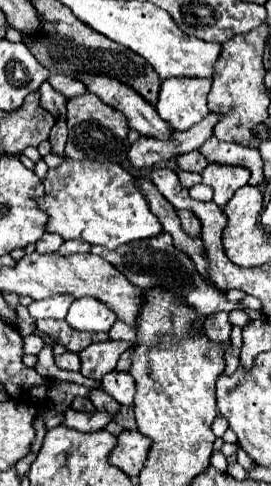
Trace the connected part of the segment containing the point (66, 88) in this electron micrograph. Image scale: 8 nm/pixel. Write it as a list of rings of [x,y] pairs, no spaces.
[[[54,74],[54,76],[50,76],[48,82],[52,84],[54,90],[58,90],[60,94],[64,94],[66,98],[72,98],[72,96],[76,96],[76,94],[84,94],[84,92],[86,92],[86,88],[82,86],[80,80],[74,80],[74,78],[68,78],[68,76]]]

